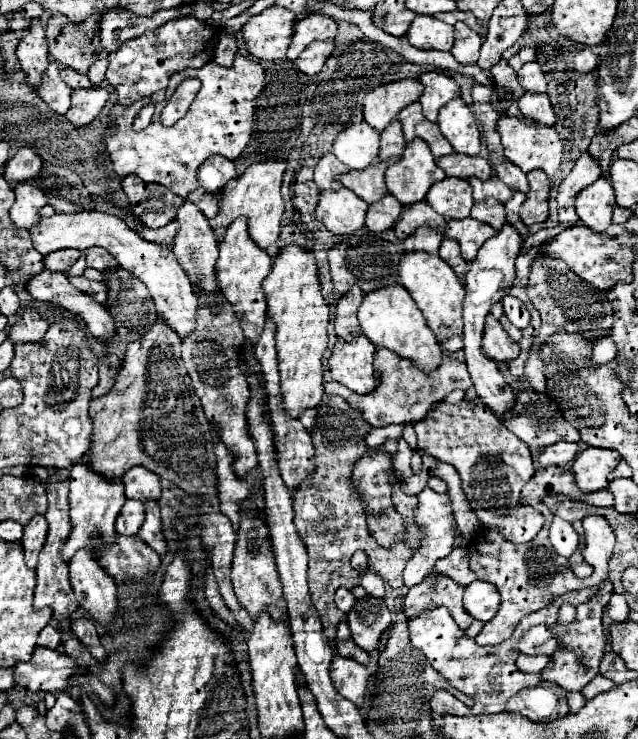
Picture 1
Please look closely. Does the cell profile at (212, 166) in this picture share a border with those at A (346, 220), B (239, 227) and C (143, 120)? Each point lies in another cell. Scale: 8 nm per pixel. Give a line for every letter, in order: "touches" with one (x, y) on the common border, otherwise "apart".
A: apart
B: apart
C: apart

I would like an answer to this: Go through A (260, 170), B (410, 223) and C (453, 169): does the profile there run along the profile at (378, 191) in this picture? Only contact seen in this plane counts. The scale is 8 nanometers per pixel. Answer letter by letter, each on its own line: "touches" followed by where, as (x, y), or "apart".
A: apart
B: apart
C: apart

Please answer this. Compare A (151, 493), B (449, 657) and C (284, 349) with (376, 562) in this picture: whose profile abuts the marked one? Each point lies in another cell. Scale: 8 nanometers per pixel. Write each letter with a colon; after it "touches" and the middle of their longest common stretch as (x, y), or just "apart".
A: apart
B: apart
C: touches (320, 401)

